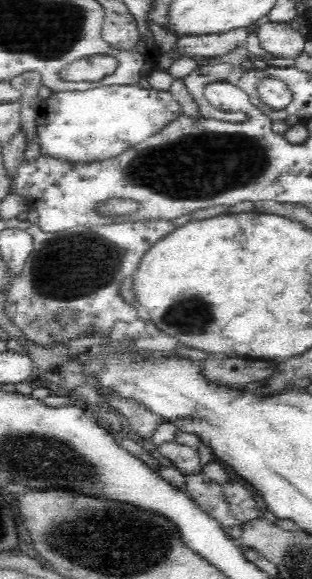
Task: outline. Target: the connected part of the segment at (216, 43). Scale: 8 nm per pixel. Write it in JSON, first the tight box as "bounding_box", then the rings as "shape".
{"bounding_box":[177,26,249,59],"shape":[[[249,26],[215,35],[191,36],[179,38],[177,48],[187,56],[199,56],[215,59],[216,56],[225,55],[233,49],[245,46],[245,40],[249,35]]]}

